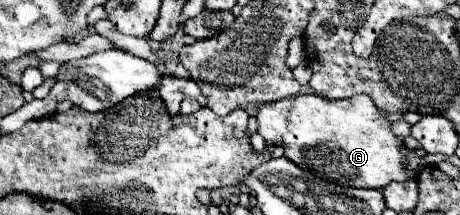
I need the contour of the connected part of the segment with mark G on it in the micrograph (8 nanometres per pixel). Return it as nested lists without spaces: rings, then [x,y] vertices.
[[[319,95],[285,97],[259,105],[255,117],[259,123],[257,133],[261,133],[269,145],[281,145],[289,161],[321,179],[345,187],[381,189],[391,181],[411,179],[425,167],[425,161],[413,151],[407,155],[407,167],[401,163],[403,141],[391,133],[391,123],[367,95],[353,95],[341,101]]]

